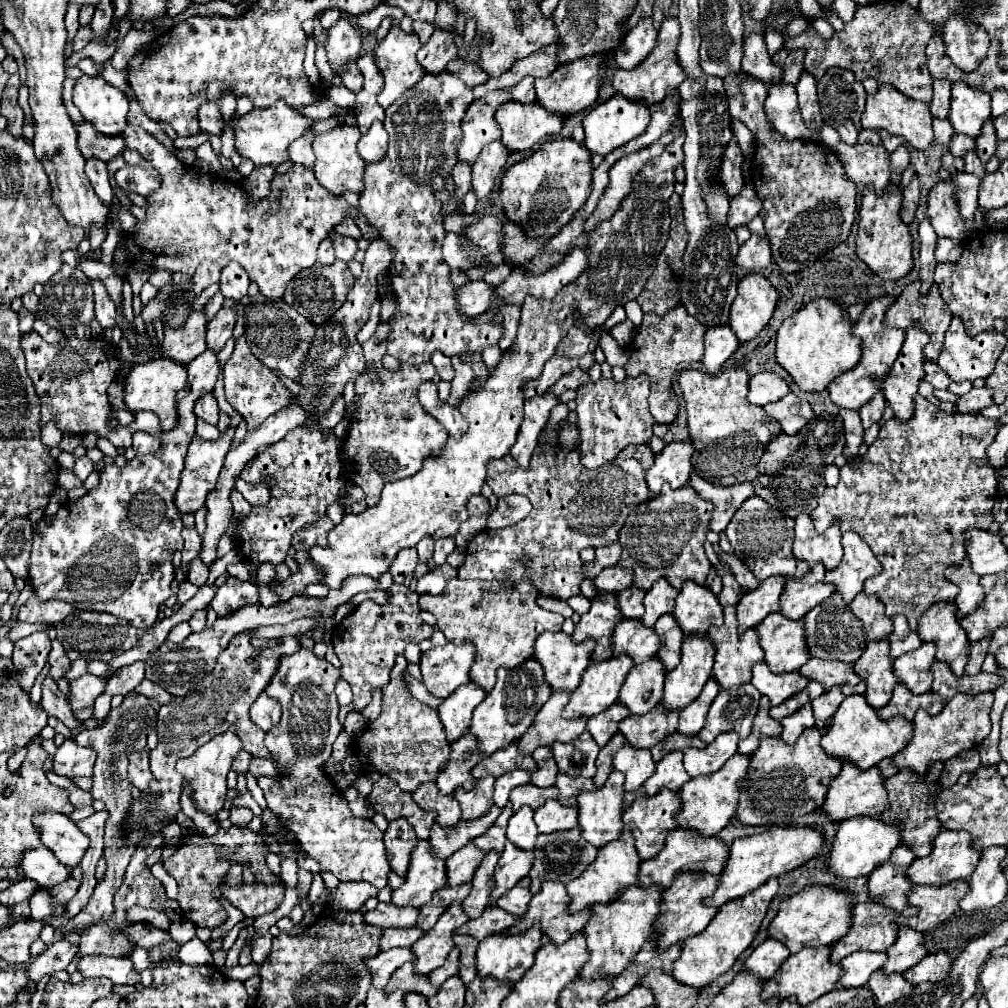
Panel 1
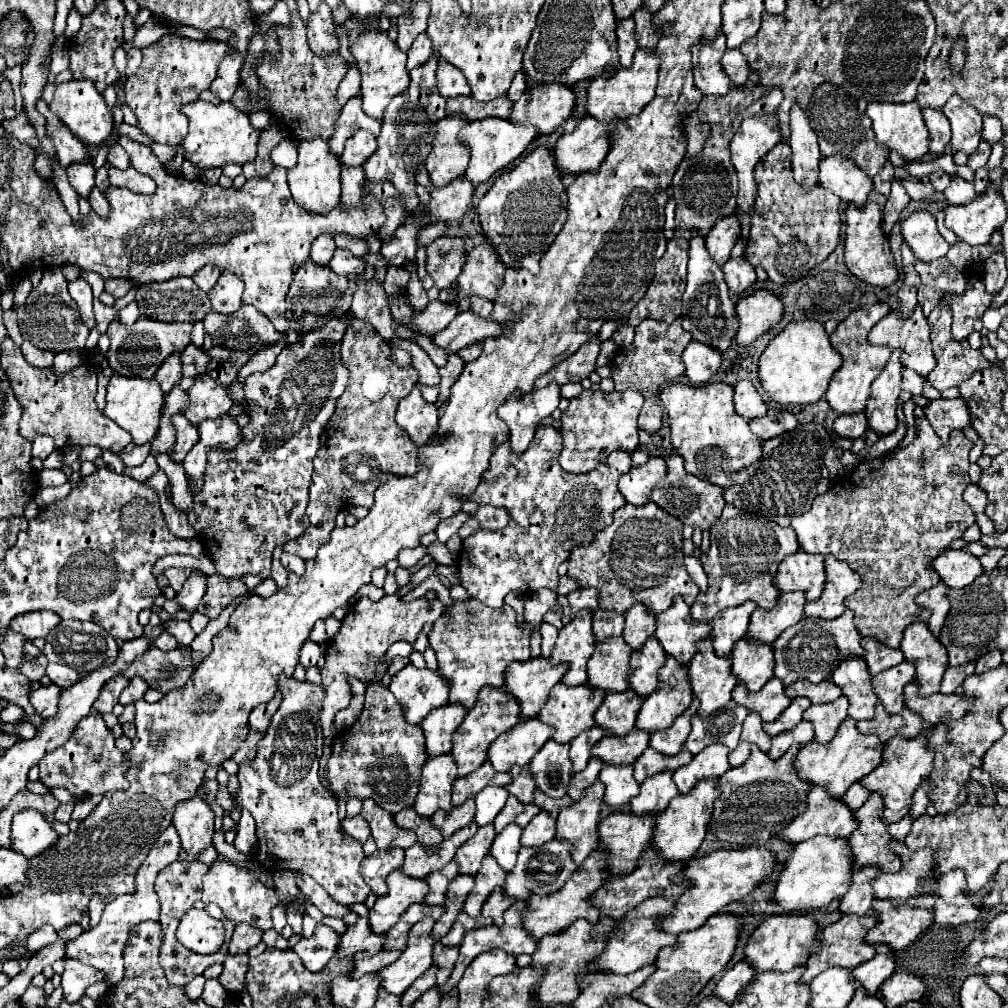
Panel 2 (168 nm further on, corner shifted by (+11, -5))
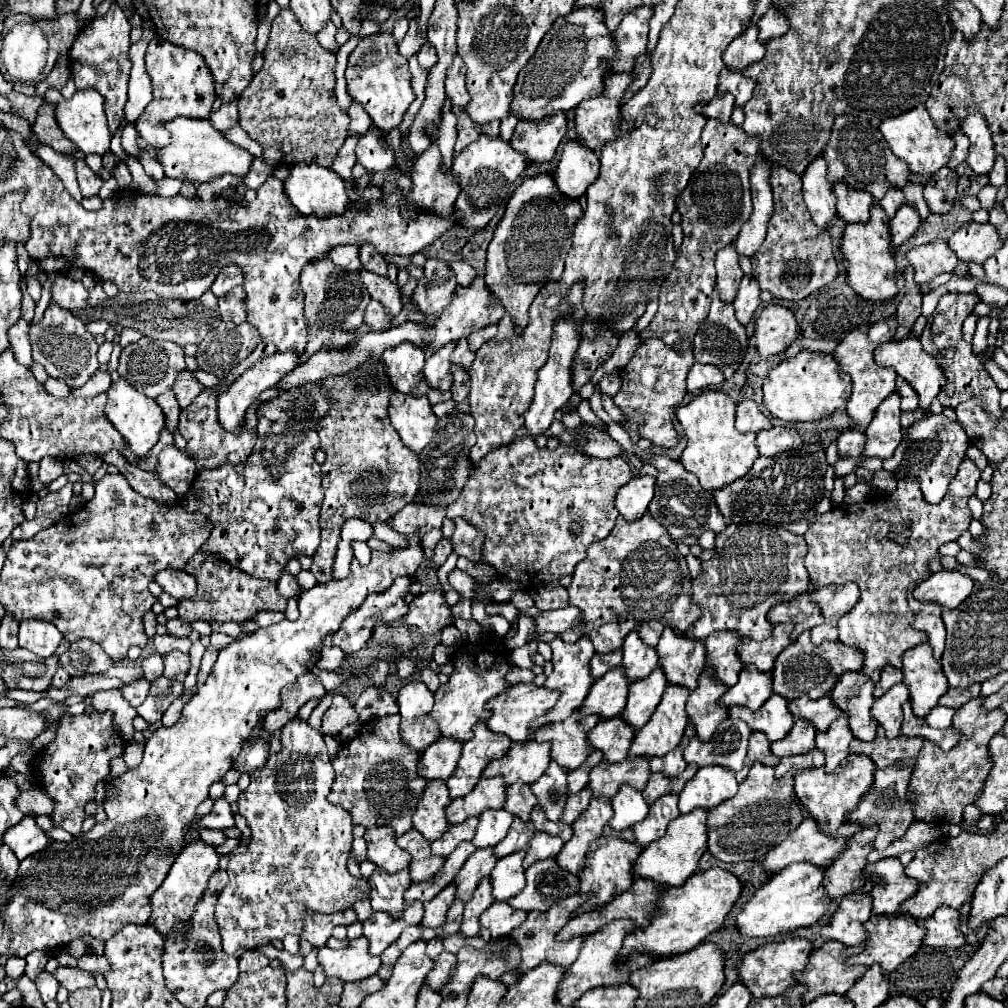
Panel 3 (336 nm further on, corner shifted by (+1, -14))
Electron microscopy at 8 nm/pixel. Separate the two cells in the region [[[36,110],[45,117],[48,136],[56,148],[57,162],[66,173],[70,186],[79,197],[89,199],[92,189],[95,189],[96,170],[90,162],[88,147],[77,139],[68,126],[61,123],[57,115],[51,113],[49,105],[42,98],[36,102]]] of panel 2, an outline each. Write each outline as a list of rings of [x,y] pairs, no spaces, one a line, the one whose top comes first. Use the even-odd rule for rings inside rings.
[[[42,98],[36,102],[36,110],[45,117],[48,136],[52,138],[53,146],[56,148],[57,162],[64,172],[72,163],[90,162],[88,147],[77,139],[68,126],[61,123],[57,115],[51,113],[49,105]]]
[[[92,162],[72,163],[65,173],[73,191],[79,197],[89,199],[92,189],[95,189],[94,175],[96,170],[92,166]]]

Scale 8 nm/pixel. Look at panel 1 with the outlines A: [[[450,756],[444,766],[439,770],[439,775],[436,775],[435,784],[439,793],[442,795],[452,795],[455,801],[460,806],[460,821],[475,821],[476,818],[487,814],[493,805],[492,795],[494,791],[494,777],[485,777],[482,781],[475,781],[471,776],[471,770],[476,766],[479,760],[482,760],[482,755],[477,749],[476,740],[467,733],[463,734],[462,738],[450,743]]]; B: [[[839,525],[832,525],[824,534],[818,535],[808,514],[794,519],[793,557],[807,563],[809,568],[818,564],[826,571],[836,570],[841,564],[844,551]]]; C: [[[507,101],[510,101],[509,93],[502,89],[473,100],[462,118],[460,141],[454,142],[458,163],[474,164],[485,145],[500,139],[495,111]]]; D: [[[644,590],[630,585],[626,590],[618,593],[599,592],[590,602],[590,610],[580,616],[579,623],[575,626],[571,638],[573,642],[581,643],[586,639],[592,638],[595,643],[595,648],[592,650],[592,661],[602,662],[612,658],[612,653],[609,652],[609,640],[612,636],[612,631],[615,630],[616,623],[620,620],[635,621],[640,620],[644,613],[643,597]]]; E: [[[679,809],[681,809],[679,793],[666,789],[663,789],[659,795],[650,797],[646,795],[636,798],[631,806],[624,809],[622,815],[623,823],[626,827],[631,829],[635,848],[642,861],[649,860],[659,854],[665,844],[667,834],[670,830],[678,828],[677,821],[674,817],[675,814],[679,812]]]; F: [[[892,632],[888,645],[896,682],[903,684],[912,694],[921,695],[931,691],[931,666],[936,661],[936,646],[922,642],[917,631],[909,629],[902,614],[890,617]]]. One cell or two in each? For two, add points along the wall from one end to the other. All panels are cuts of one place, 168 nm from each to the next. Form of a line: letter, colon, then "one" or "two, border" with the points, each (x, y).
A: two, border (476, 781), (471, 789), (457, 788), (451, 794)
B: one
C: one
D: two, border (617, 593), (615, 604), (619, 614), (624, 619)
E: one
F: two, border (923, 643), (916, 649), (892, 660)

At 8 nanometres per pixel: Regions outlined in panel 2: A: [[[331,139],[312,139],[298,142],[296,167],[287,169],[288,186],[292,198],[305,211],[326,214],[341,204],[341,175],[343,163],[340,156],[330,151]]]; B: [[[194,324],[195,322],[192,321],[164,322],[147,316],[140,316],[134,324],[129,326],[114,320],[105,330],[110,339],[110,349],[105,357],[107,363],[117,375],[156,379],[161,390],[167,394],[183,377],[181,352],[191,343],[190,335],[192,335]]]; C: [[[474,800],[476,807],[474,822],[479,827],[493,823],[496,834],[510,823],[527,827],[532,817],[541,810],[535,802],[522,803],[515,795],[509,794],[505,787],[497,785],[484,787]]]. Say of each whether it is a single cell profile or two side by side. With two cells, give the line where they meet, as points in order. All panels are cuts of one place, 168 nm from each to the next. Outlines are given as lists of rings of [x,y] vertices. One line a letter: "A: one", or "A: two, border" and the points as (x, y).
A: one
B: two, border (180, 352), (177, 351), (170, 354), (155, 370), (153, 377)
C: two, border (509, 794), (502, 808), (495, 815), (493, 822)

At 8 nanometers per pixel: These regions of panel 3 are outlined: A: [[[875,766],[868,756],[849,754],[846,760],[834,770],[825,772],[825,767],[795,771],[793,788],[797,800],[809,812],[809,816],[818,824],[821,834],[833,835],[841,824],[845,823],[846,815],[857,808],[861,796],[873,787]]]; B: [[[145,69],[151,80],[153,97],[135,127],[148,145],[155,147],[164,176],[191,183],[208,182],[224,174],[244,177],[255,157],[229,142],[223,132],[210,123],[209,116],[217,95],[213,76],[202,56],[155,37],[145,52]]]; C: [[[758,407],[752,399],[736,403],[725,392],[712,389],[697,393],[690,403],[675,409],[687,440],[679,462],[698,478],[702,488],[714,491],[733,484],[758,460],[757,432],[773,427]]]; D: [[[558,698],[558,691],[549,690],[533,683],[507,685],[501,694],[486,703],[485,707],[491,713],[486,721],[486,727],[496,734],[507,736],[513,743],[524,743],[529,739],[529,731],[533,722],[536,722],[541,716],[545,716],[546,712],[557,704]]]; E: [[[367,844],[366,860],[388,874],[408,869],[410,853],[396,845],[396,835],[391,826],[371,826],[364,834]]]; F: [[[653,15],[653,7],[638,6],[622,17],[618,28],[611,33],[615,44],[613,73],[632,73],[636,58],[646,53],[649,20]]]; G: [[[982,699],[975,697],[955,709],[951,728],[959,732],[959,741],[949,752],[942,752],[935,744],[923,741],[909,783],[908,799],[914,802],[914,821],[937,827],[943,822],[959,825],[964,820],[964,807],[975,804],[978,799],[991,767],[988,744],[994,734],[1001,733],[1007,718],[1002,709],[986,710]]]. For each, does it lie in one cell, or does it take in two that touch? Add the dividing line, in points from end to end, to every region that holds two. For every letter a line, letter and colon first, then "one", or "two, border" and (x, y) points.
A: one
B: two, border (208, 119), (184, 115), (173, 117), (163, 126), (169, 134), (168, 143), (155, 147)
C: two, border (737, 403), (735, 406), (734, 426), (739, 431), (749, 431), (756, 434)
D: one
E: one
F: one
G: one

